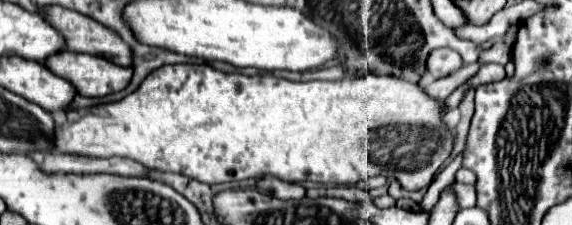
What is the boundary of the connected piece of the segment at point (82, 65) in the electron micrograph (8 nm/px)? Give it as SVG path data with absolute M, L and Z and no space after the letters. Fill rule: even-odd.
M67 48L47 58L45 66L53 74L71 82L77 94L93 96L93 98L119 92L131 80L131 68L121 68L111 60L71 52Z

